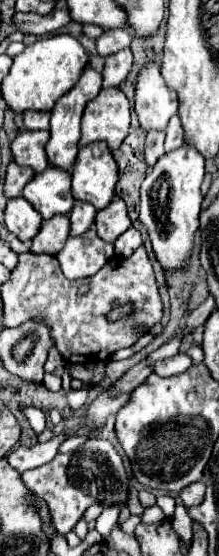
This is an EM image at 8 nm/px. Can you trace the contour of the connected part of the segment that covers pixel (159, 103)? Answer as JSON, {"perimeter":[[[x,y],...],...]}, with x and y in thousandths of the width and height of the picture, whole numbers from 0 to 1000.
{"perimeter":[[[671,110],[626,135],[616,200],[662,236],[753,232],[781,207],[808,203],[817,182],[735,135],[726,110]]]}

